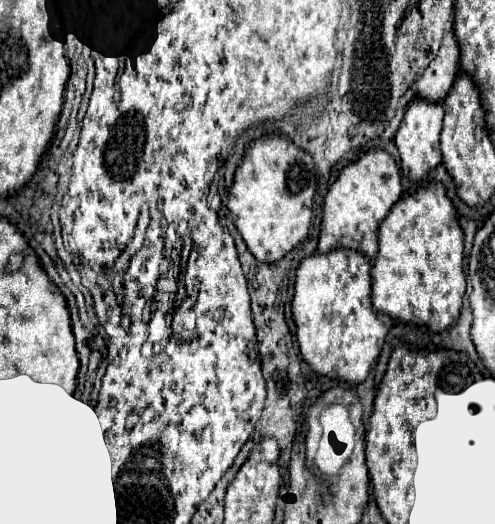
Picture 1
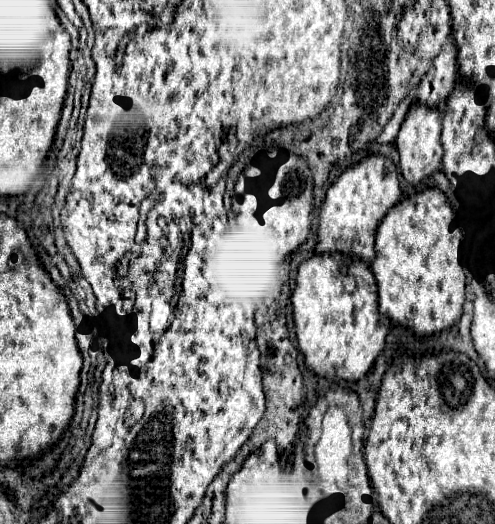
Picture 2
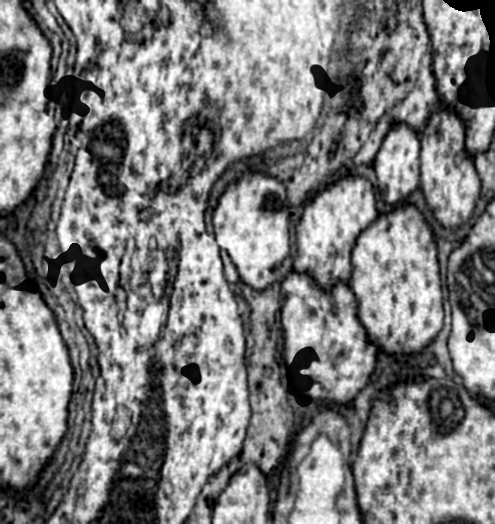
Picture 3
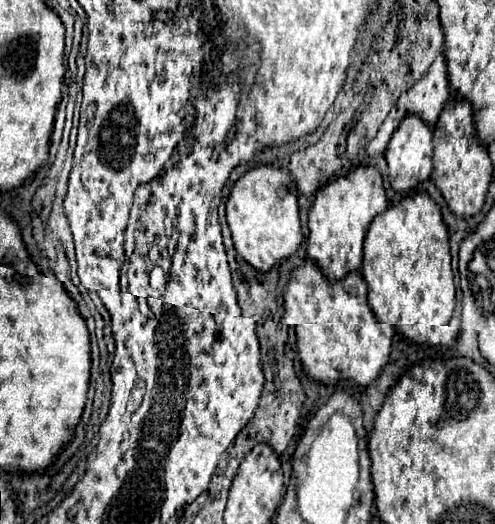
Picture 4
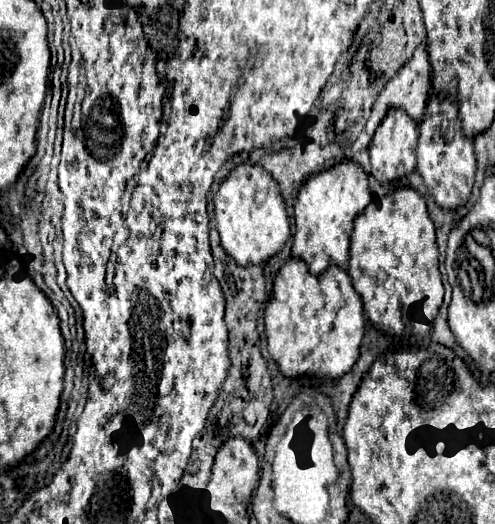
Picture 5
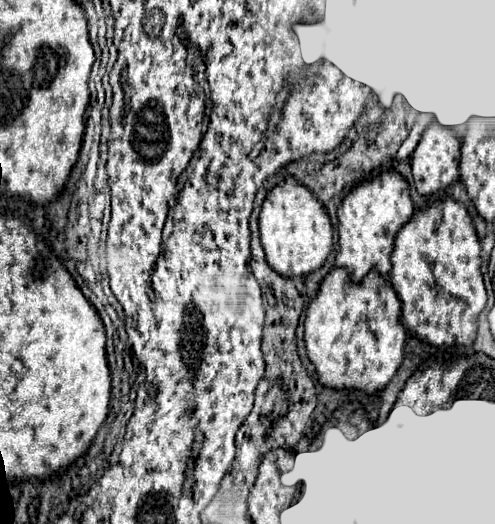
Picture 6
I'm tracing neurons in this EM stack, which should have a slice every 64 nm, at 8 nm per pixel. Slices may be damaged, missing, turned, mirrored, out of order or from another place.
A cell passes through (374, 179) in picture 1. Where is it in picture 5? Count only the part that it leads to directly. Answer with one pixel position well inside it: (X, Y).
(325, 210)

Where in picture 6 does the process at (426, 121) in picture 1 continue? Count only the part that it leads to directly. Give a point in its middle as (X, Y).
(436, 164)

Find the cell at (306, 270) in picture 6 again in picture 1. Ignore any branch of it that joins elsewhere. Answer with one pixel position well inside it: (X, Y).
(272, 196)

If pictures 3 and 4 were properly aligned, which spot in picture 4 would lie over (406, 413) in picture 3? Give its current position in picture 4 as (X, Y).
(421, 393)

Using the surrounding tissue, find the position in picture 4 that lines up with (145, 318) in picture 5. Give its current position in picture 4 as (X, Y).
(172, 327)

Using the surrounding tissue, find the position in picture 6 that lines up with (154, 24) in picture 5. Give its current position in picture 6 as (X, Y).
(198, 31)

